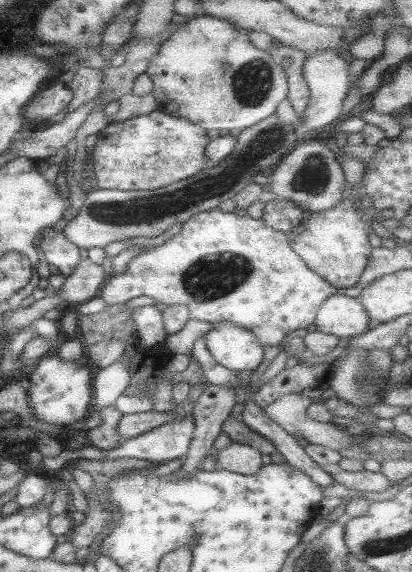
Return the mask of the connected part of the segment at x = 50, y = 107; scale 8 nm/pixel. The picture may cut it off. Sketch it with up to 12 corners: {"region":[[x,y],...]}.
{"region":[[63,83],[36,93],[23,108],[27,128],[58,114],[72,99]]}

